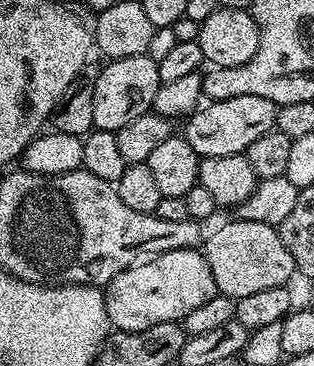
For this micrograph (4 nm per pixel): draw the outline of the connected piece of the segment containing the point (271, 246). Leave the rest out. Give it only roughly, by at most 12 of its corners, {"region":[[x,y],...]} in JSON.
{"region":[[233,218],[202,243],[233,301],[291,284],[279,230]]}

